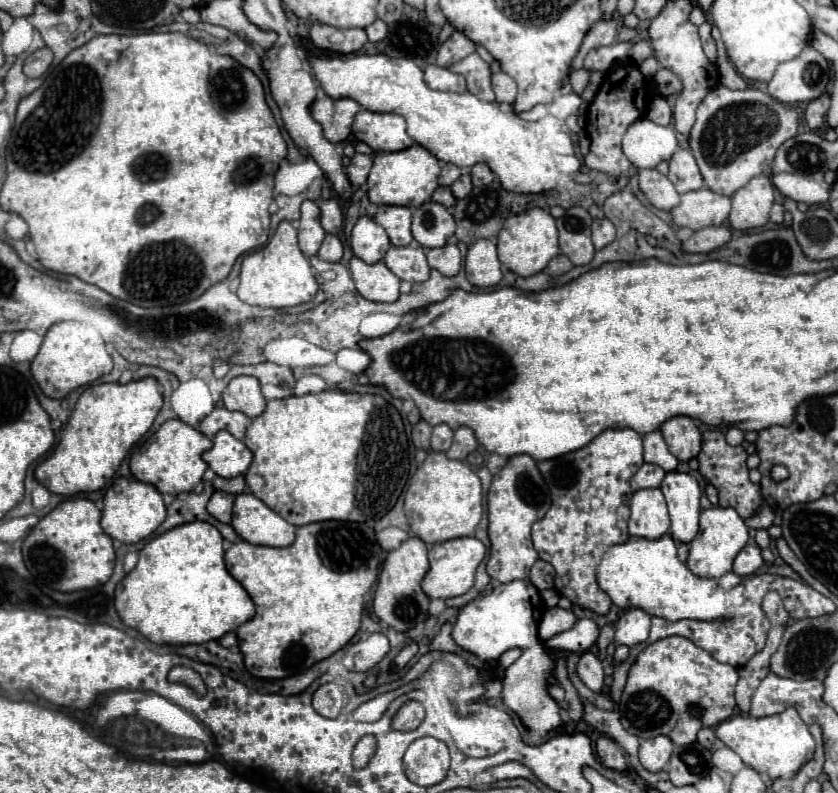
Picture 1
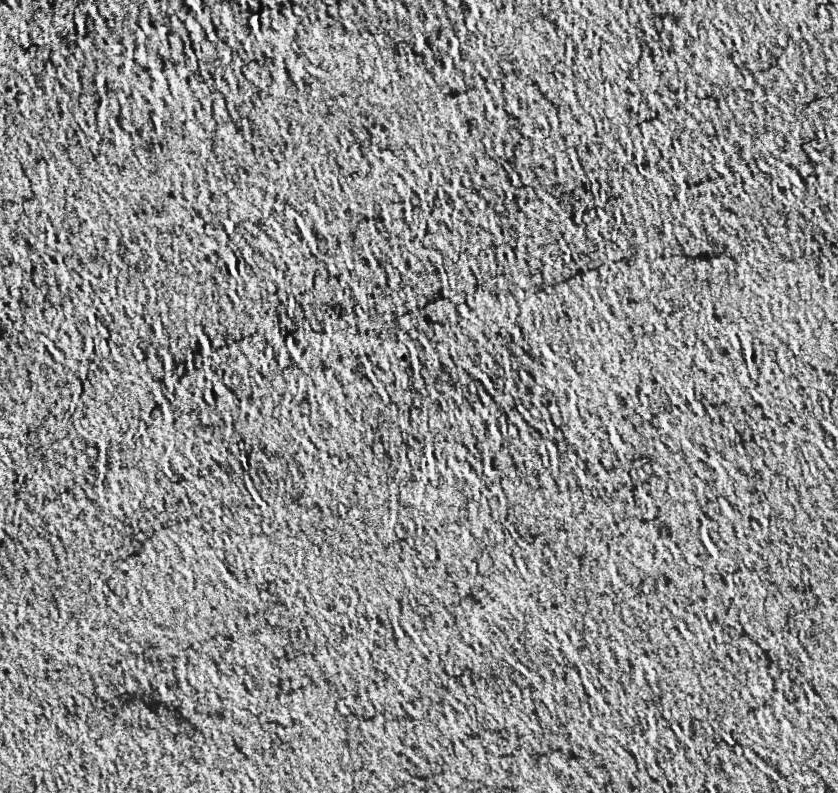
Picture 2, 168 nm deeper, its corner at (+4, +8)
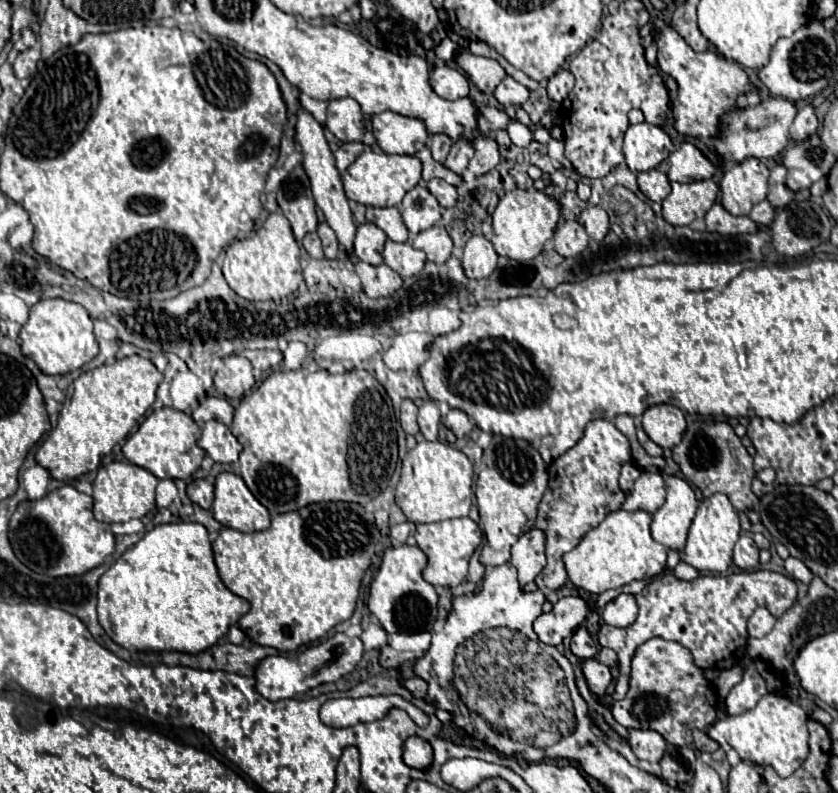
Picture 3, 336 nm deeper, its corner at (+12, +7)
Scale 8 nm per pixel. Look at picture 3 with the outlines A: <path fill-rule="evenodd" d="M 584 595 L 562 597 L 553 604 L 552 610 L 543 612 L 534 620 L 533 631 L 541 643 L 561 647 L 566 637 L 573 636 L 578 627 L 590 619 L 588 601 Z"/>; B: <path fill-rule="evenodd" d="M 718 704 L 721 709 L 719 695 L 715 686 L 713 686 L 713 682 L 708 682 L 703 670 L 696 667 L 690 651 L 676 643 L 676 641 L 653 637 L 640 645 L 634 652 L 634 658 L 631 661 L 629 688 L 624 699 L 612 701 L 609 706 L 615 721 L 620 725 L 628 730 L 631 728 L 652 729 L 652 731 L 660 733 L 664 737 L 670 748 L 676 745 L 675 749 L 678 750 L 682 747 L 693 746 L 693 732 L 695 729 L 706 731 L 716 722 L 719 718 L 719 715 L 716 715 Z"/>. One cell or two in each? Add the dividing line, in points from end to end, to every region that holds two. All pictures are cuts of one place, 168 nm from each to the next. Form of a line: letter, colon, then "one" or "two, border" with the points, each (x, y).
A: one
B: one

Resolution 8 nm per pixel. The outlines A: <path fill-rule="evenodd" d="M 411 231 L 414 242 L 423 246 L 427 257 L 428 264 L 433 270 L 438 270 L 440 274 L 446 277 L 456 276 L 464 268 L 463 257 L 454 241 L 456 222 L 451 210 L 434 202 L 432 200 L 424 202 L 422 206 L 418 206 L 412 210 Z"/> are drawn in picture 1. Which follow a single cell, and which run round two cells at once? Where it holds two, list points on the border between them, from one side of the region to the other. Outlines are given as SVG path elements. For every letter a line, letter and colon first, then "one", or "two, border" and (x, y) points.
A: two, border (454, 241), (439, 246), (425, 249)

